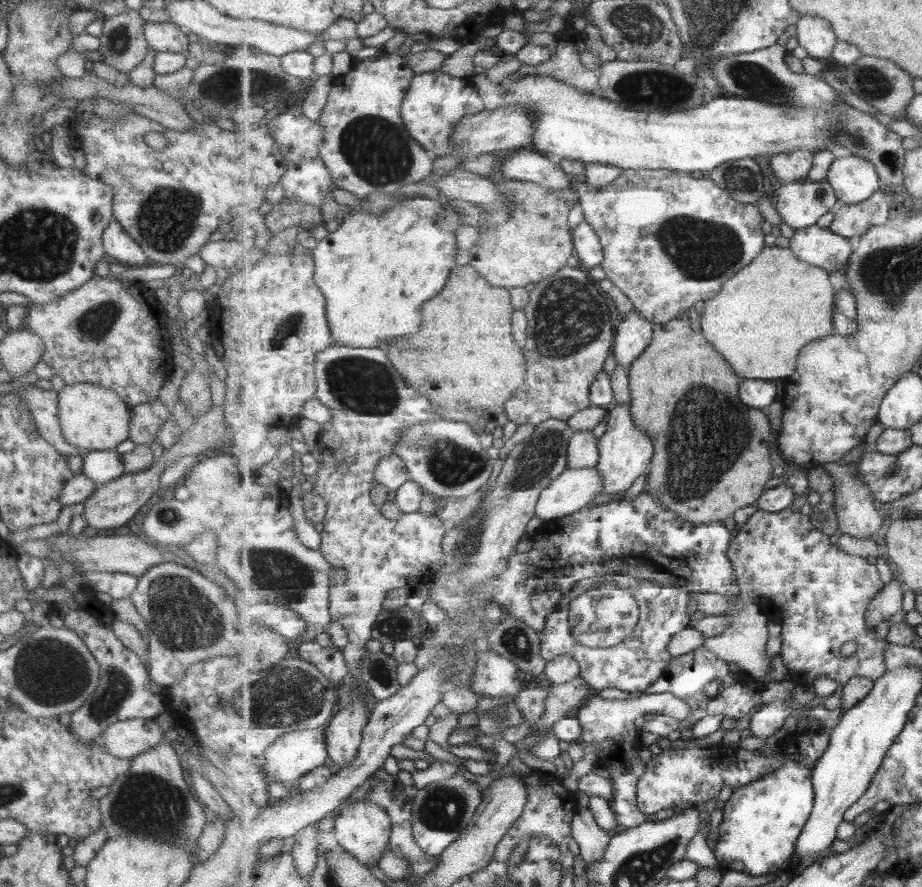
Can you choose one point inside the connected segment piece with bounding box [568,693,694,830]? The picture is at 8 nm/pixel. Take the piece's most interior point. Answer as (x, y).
(609, 725)

